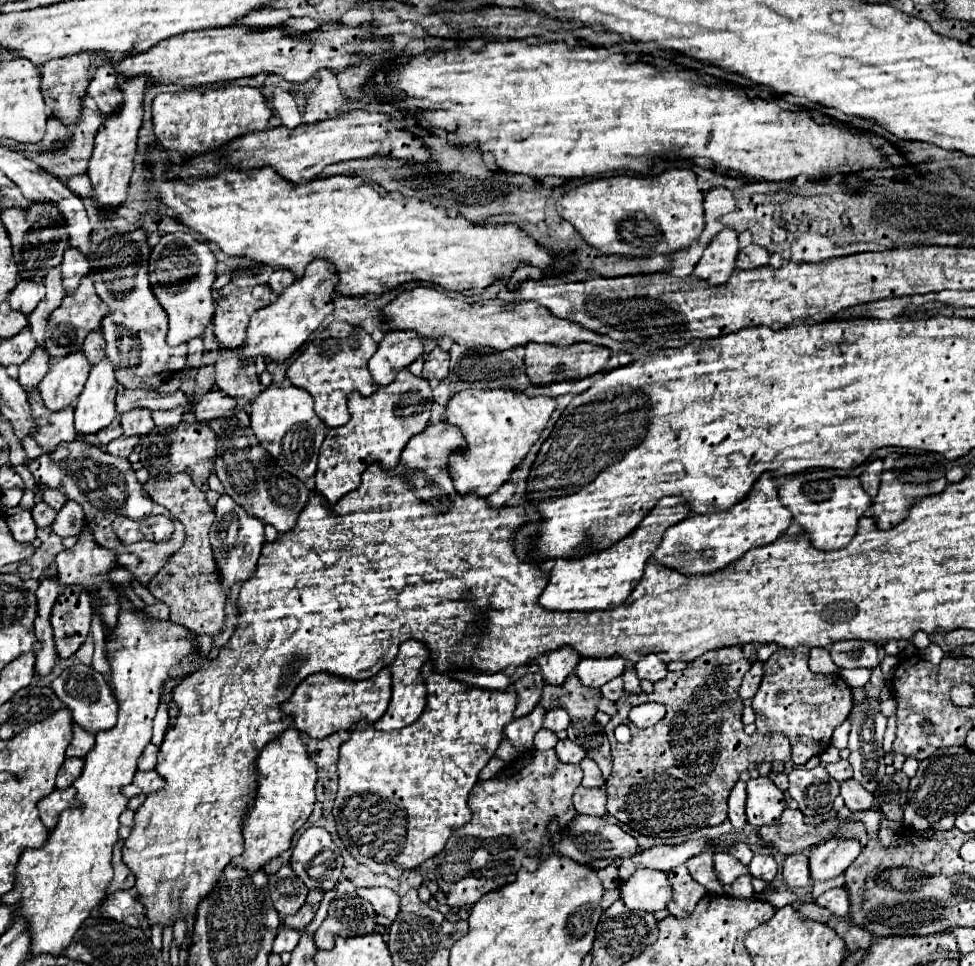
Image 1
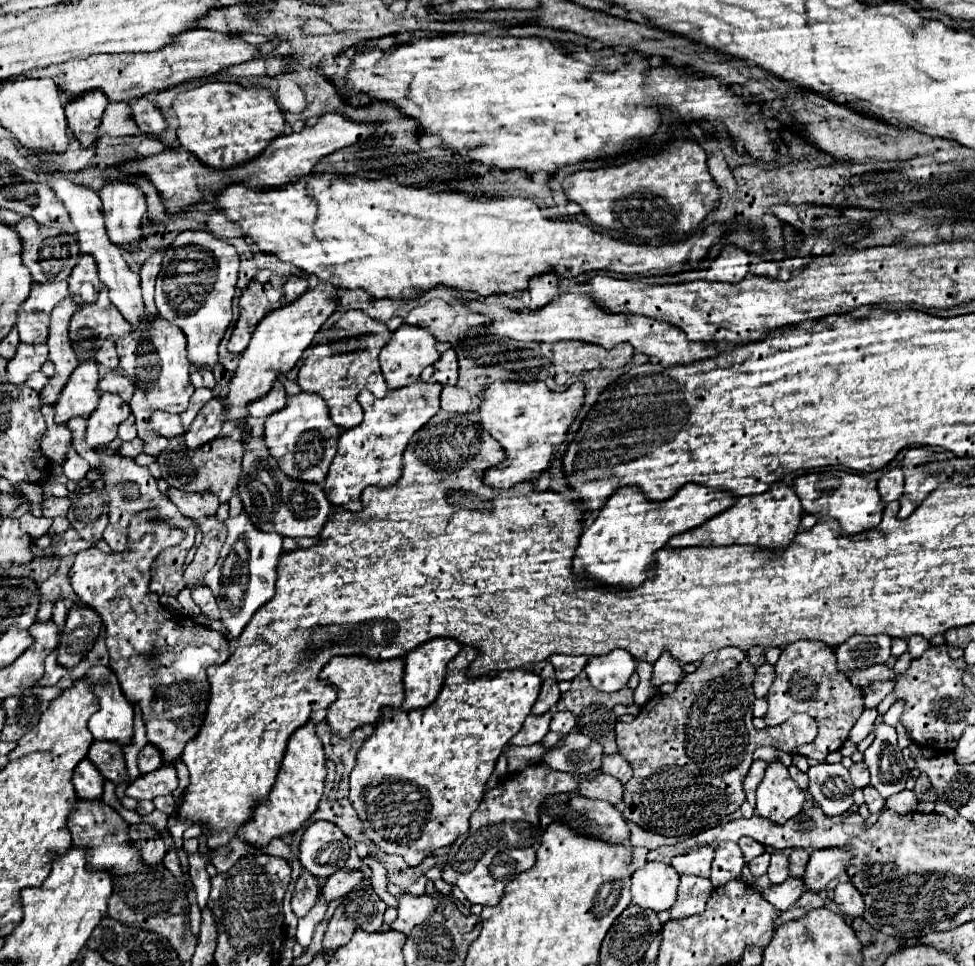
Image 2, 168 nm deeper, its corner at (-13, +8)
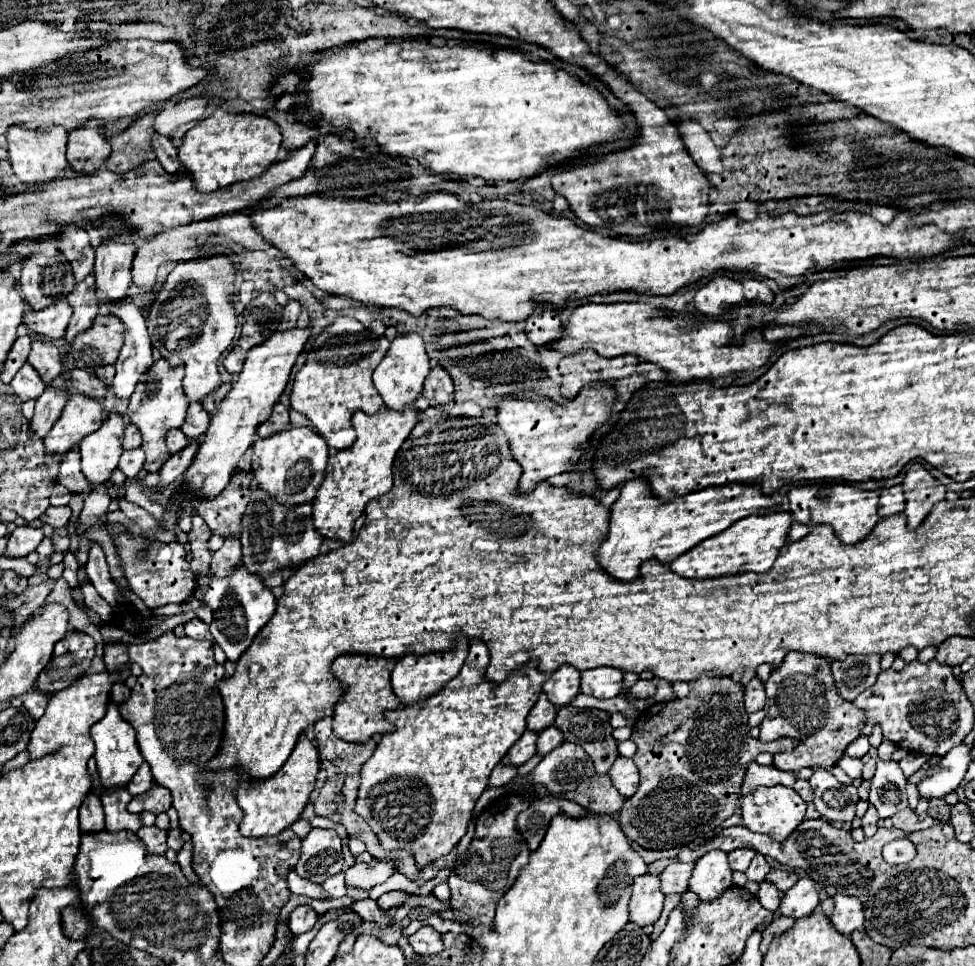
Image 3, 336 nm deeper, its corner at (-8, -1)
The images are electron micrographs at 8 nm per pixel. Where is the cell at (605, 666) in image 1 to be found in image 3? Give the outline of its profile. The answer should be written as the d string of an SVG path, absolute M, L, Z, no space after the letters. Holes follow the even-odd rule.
M592 668L582 672L582 682L580 682L580 692L606 700L618 696L618 692L624 688L622 682L622 670L616 668Z

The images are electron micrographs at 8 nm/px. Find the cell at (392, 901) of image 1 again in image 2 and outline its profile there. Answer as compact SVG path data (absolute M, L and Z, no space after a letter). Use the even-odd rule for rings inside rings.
M403 893L397 895L397 919L391 923L391 929L401 931L405 935L409 935L411 927L415 927L417 923L423 923L437 907L437 901L431 895L411 895L411 893Z

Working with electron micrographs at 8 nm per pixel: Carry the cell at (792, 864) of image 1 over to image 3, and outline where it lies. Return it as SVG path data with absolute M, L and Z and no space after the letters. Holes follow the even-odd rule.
M770 870L766 874L766 882L774 884L778 890L786 892L788 888L792 888L798 882L798 876L794 872L788 872L788 870Z

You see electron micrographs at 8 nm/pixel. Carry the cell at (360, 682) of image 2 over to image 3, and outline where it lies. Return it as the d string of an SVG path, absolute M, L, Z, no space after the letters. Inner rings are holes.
M342 654L332 664L332 674L342 682L344 694L334 706L334 734L346 742L368 742L374 734L386 734L394 730L384 718L386 710L396 710L400 700L394 696L390 684L390 672L394 668L394 658L368 656L368 654Z

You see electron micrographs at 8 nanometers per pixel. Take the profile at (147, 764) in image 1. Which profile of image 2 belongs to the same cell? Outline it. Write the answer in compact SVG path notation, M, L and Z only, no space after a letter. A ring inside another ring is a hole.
M147 743L141 751L139 751L139 757L137 757L137 763L139 763L139 771L141 773L149 773L149 771L155 771L157 767L163 765L163 757L161 757L161 751Z

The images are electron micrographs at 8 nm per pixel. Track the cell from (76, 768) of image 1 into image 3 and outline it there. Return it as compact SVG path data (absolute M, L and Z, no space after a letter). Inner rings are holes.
M96 794L88 796L88 802L80 808L80 830L82 832L102 832L104 830L104 810Z

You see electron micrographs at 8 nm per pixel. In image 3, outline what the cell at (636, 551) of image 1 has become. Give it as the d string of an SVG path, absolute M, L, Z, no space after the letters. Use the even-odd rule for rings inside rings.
M640 476L640 478L630 480L622 486L620 498L612 506L610 532L608 532L608 538L598 548L598 562L616 580L630 582L630 580L638 578L638 570L640 570L642 562L658 560L662 564L670 564L680 554L692 550L702 540L720 534L722 530L726 530L734 522L738 522L740 518L746 518L760 508L778 510L778 504L770 496L766 496L758 484L732 482L732 484L724 484L724 486L710 486L710 488L704 488L704 490L698 490L698 492L692 492L692 494L686 494L686 496L680 496L680 498L674 498L674 500L658 500L650 490L648 480L644 480L644 476Z

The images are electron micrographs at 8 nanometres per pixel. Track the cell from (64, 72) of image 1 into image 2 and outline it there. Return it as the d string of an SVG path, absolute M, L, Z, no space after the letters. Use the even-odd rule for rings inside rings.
M85 91L67 101L65 117L69 131L81 141L83 147L89 147L99 137L99 125L105 105L107 97L103 91Z

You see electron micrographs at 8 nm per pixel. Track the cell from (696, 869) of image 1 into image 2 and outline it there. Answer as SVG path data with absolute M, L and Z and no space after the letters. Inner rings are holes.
M703 847L703 849L697 849L697 851L689 851L685 855L679 855L677 859L673 859L671 867L675 867L675 871L679 875L689 873L689 875L709 877L713 855L715 855L715 851L711 847Z

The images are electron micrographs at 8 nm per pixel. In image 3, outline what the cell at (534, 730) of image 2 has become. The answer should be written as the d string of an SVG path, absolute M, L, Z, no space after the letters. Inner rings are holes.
M526 730L522 738L508 750L508 754L502 758L502 764L506 766L522 766L526 760L530 760L536 754L536 740L538 734L532 730Z

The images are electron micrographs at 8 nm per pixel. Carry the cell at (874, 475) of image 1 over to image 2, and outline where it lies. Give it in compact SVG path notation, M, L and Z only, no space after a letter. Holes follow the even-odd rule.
M893 467L877 483L879 495L883 501L897 501L903 495L903 471L901 467Z

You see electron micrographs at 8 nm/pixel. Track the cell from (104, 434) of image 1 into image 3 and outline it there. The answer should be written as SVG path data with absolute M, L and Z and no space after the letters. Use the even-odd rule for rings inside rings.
M128 424L126 426L126 432L124 432L124 448L130 450L130 448L140 448L142 444L142 436L140 436L140 430L134 426L134 424Z

